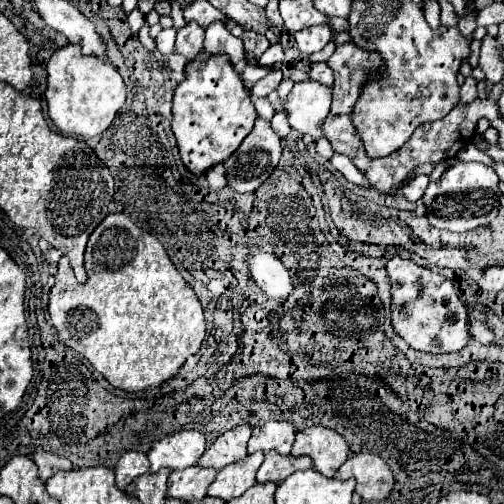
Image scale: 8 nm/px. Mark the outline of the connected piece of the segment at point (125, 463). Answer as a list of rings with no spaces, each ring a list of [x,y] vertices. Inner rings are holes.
[[[125,452],[117,466],[115,466],[115,476],[117,476],[117,486],[125,490],[129,482],[133,482],[137,476],[149,472],[149,462],[143,452]]]

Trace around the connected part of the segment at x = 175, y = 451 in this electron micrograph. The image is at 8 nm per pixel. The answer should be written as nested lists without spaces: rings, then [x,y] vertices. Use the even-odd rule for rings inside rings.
[[[181,430],[155,442],[149,452],[151,472],[161,468],[183,470],[199,462],[205,450],[205,434],[199,430]]]

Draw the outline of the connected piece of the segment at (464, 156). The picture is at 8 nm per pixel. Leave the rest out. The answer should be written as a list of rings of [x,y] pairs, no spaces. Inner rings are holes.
[[[473,143],[461,150],[461,152],[457,154],[457,157],[463,162],[474,161],[493,166],[493,160],[491,160],[491,157],[478,150]]]

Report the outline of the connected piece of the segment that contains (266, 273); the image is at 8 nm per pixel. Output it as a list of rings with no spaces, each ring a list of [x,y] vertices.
[[[255,252],[253,256],[247,258],[247,264],[253,274],[253,280],[269,298],[279,300],[287,298],[293,292],[293,278],[289,270],[273,254]]]

